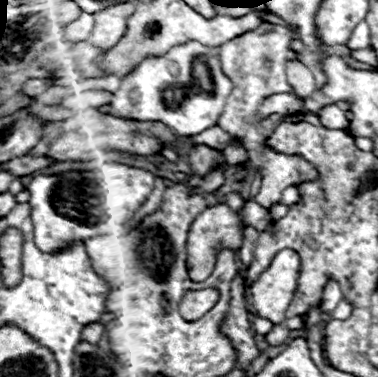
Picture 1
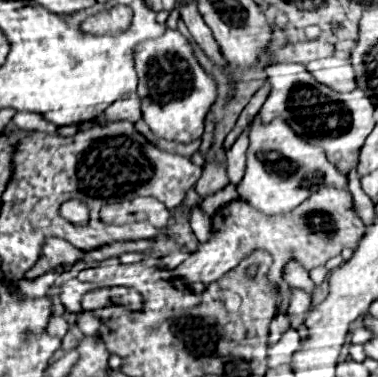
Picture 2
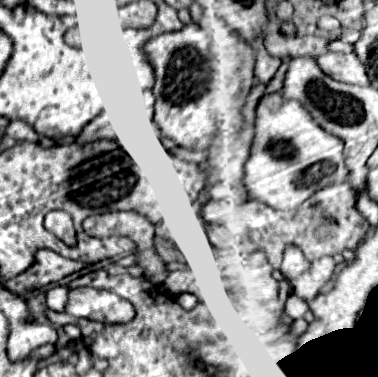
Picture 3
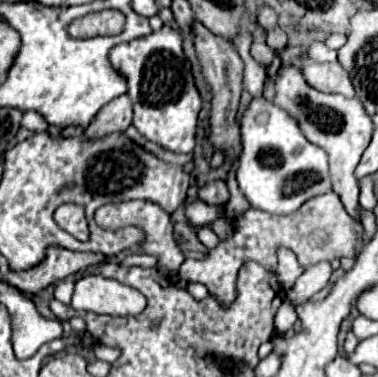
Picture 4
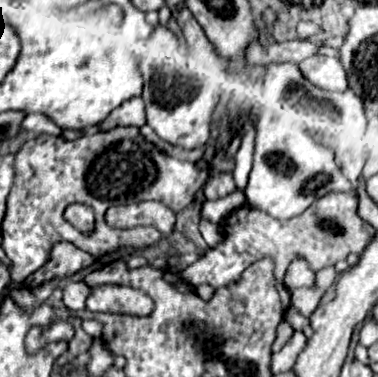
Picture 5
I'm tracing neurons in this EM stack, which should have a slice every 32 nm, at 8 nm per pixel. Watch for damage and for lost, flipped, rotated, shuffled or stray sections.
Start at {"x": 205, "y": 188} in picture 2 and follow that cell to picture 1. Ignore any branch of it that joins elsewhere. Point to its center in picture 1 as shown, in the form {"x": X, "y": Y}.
{"x": 202, "y": 159}

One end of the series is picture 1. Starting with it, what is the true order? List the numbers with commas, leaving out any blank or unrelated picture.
1, 4, 3, 5, 2

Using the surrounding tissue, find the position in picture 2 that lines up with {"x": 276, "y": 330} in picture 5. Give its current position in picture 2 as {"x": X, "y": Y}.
{"x": 269, "y": 327}

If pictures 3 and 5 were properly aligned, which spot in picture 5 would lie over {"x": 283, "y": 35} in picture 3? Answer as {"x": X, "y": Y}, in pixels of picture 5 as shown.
{"x": 264, "y": 42}

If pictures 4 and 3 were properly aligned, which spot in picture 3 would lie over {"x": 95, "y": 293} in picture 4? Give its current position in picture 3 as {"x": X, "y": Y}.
{"x": 85, "y": 301}

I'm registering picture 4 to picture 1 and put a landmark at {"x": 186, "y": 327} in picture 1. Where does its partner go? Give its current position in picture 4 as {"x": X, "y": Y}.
{"x": 47, "y": 217}

